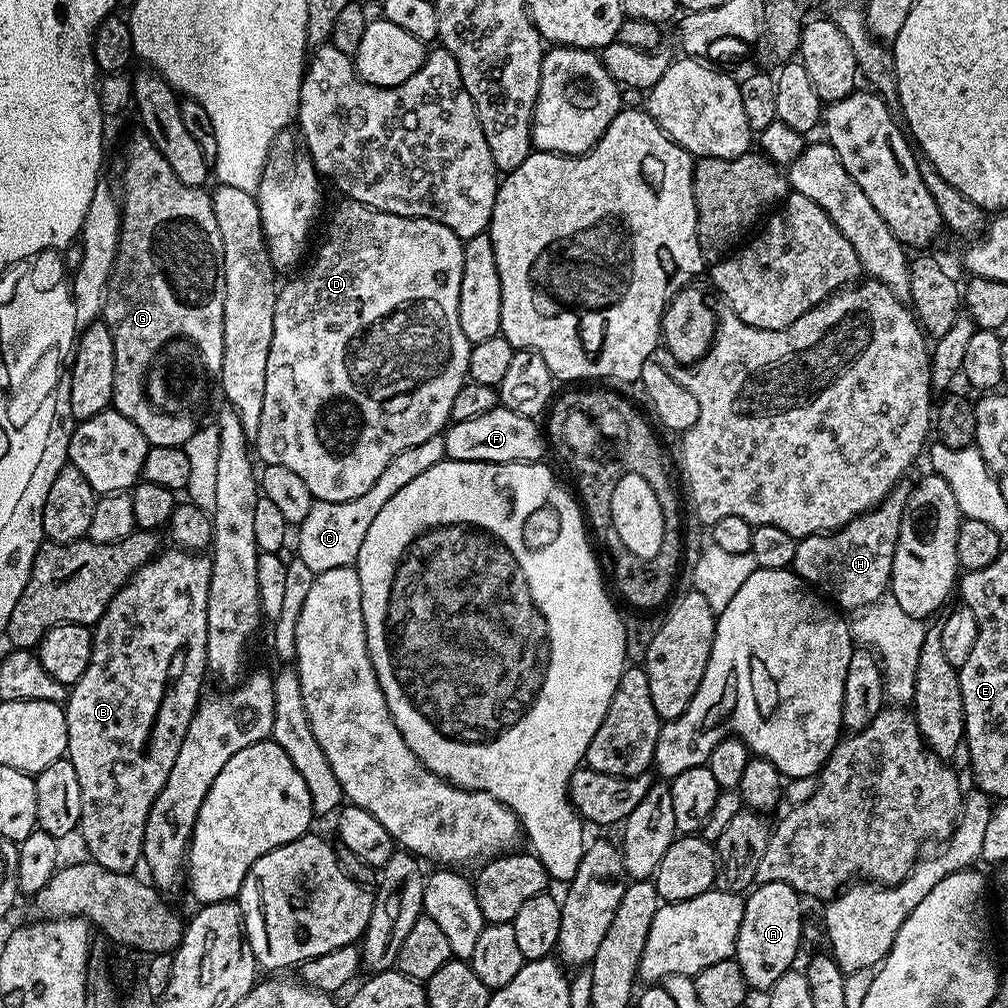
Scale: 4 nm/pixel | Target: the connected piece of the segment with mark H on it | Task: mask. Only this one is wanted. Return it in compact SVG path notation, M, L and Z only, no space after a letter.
M901 482L872 511L854 517L844 527L803 537L796 545L792 571L813 589L828 592L824 594L837 609L871 607L886 595L892 582L894 550L898 546L909 491L909 485Z

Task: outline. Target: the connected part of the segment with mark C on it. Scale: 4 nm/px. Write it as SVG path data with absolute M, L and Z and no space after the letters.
M443 435L431 436L426 438L426 442L418 442L418 446L410 446L410 450L402 450L402 454L393 458L386 470L382 470L378 482L374 482L374 486L370 486L370 490L366 490L362 498L354 498L350 502L316 500L310 514L298 526L300 541L294 544L294 548L298 553L299 563L304 563L312 574L355 565L358 550L362 550L362 538L366 538L366 530L370 530L378 510L382 510L382 506L386 506L386 502L390 502L390 498L394 498L394 494L402 490L402 486L445 458Z

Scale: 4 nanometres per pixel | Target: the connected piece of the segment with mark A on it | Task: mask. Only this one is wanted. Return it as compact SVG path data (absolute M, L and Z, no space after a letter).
M786 882L756 884L747 893L742 926L736 939L735 960L740 963L749 989L771 990L774 982L793 967L800 948L800 903L802 897Z

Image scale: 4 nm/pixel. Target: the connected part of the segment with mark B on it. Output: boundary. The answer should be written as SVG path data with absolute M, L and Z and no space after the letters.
M169 547L152 557L114 594L92 631L92 653L85 673L67 693L64 717L68 751L66 758L78 774L82 790L82 814L78 836L88 847L90 860L108 871L133 871L144 854L144 831L150 806L158 798L166 777L178 758L178 746L186 738L190 718L196 713L208 672L206 658L207 598L212 561L207 555Z

